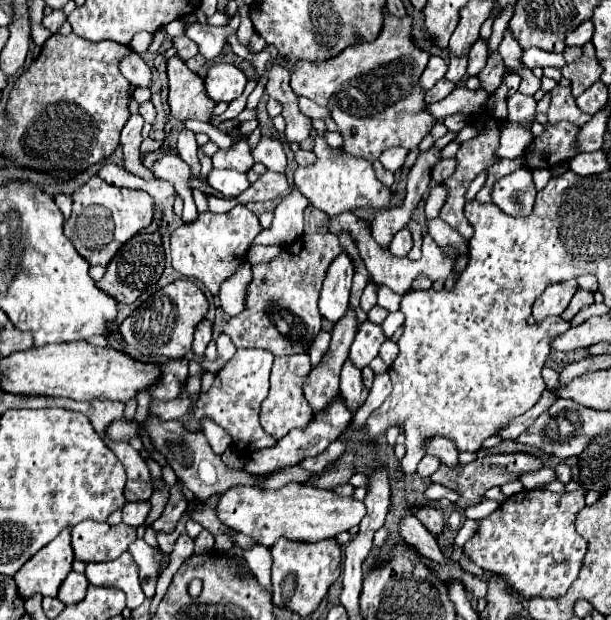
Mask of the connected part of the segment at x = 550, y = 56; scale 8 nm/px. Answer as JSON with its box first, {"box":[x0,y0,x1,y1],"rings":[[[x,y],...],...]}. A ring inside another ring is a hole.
{"box":[521,47,565,69],"rings":[[[531,47],[531,49],[525,49],[521,53],[521,63],[527,69],[535,69],[535,67],[557,67],[557,69],[561,69],[565,65],[565,59],[559,53],[549,53],[549,51]]]}

